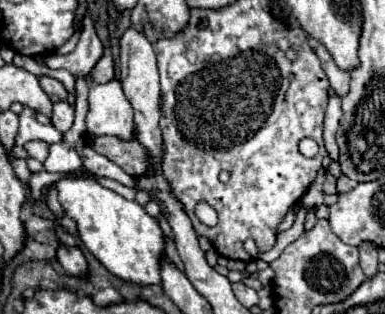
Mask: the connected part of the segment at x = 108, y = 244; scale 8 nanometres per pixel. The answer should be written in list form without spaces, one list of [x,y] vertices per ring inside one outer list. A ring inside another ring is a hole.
[[[83,169],[75,171],[75,177],[59,179],[53,185],[57,187],[57,199],[65,215],[77,223],[81,241],[113,275],[135,281],[137,285],[161,283],[159,259],[165,253],[163,231],[137,201],[127,201],[93,177],[83,177]]]

